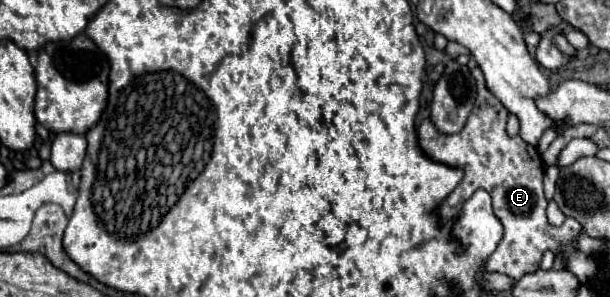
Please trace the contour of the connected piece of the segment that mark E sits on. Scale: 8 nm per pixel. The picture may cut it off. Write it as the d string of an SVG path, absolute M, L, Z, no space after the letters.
M473 58L469 60L469 68L471 68L473 78L477 80L477 98L475 98L473 112L469 114L463 130L457 134L443 134L435 128L435 124L431 120L423 120L423 124L417 130L419 146L427 156L431 156L433 160L443 162L447 166L457 166L457 168L465 170L463 180L447 196L447 200L439 206L437 212L443 220L455 218L461 212L463 202L475 190L483 188L491 194L495 216L501 220L501 224L505 228L503 240L499 242L499 246L491 254L491 258L487 258L487 262L485 262L487 272L499 272L499 274L507 274L507 276L519 280L525 274L533 274L539 268L541 258L547 250L551 250L555 254L555 268L563 270L567 266L563 248L565 246L577 248L577 238L579 238L579 234L583 234L583 226L579 222L575 222L575 218L565 218L561 228L555 228L547 222L547 216L545 216L547 200L543 196L543 184L541 184L545 164L539 160L541 154L537 152L537 148L529 146L519 136L515 136L515 138L507 136L507 132L505 132L505 124L507 124L507 116L509 116L507 108L487 90L483 74Z

